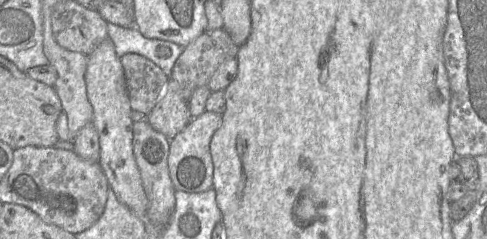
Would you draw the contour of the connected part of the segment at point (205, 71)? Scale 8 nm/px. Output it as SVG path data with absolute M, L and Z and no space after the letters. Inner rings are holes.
M223 28L205 30L184 48L173 66L170 79L178 84L188 105L194 90L208 86L212 75L222 63L237 58L238 49Z

